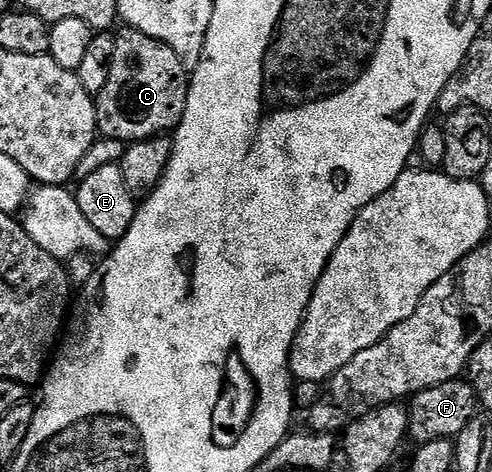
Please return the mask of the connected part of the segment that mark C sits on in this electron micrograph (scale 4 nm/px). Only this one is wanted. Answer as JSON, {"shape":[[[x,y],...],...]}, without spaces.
{"shape":[[[126,27],[124,31],[116,33],[111,78],[95,96],[97,131],[101,136],[126,142],[172,133],[187,106],[190,73],[171,46],[135,28]]]}

